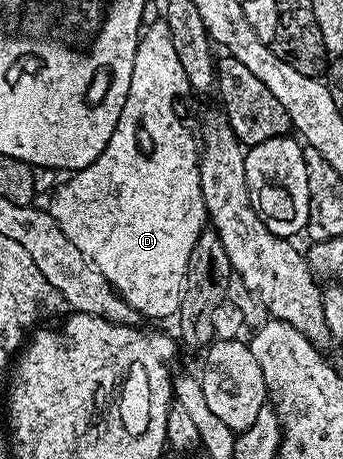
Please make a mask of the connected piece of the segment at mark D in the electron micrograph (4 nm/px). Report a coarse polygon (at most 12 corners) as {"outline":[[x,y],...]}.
{"outline":[[145,25],[104,154],[48,211],[143,317],[207,227],[191,91]]}

